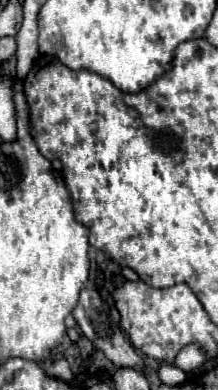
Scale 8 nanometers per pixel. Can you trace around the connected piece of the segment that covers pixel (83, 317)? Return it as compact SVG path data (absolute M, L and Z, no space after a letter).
M84 288L80 292L80 300L78 300L76 308L72 310L72 316L78 322L82 334L86 338L90 338L92 344L98 350L102 350L106 354L106 358L110 358L118 368L132 368L132 370L144 372L144 360L142 360L142 356L136 354L136 348L130 344L130 340L120 330L120 314L118 314L118 310L110 308L106 302L102 302L102 298L100 298L100 294L96 290Z

